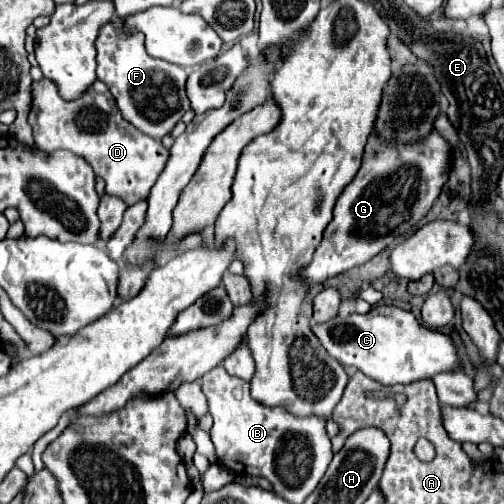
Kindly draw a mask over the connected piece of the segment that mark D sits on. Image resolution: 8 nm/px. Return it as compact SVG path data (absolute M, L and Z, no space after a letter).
M43 77L41 81L33 81L29 123L33 127L33 141L37 149L47 153L69 149L85 157L95 175L105 179L105 191L121 197L127 205L133 205L149 195L149 189L155 185L169 157L169 151L161 145L161 141L133 129L133 125L121 117L113 97L109 97L107 85L99 79L73 101L65 101L51 79Z

